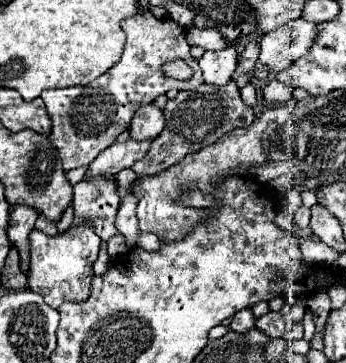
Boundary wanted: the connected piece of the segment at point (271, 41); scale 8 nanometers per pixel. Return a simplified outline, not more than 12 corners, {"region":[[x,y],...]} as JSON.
{"region":[[286,22],[260,40],[260,62],[278,74],[304,56],[316,24]]}

